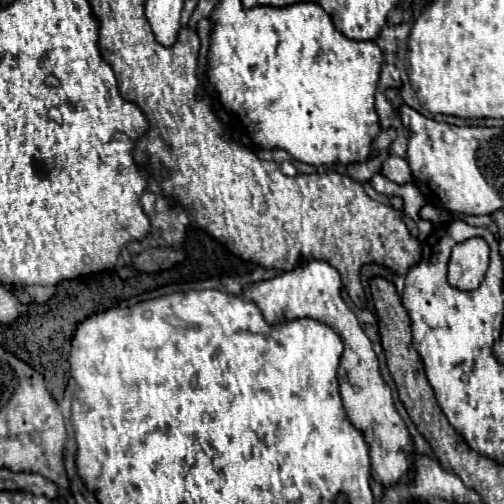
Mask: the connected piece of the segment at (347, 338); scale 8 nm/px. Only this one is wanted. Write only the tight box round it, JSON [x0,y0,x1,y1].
[246,260,416,488]

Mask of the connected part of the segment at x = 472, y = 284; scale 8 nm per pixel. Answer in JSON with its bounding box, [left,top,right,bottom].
[448,238,490,290]

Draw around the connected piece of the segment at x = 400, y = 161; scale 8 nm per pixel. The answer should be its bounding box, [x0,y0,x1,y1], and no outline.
[381,156,413,184]

